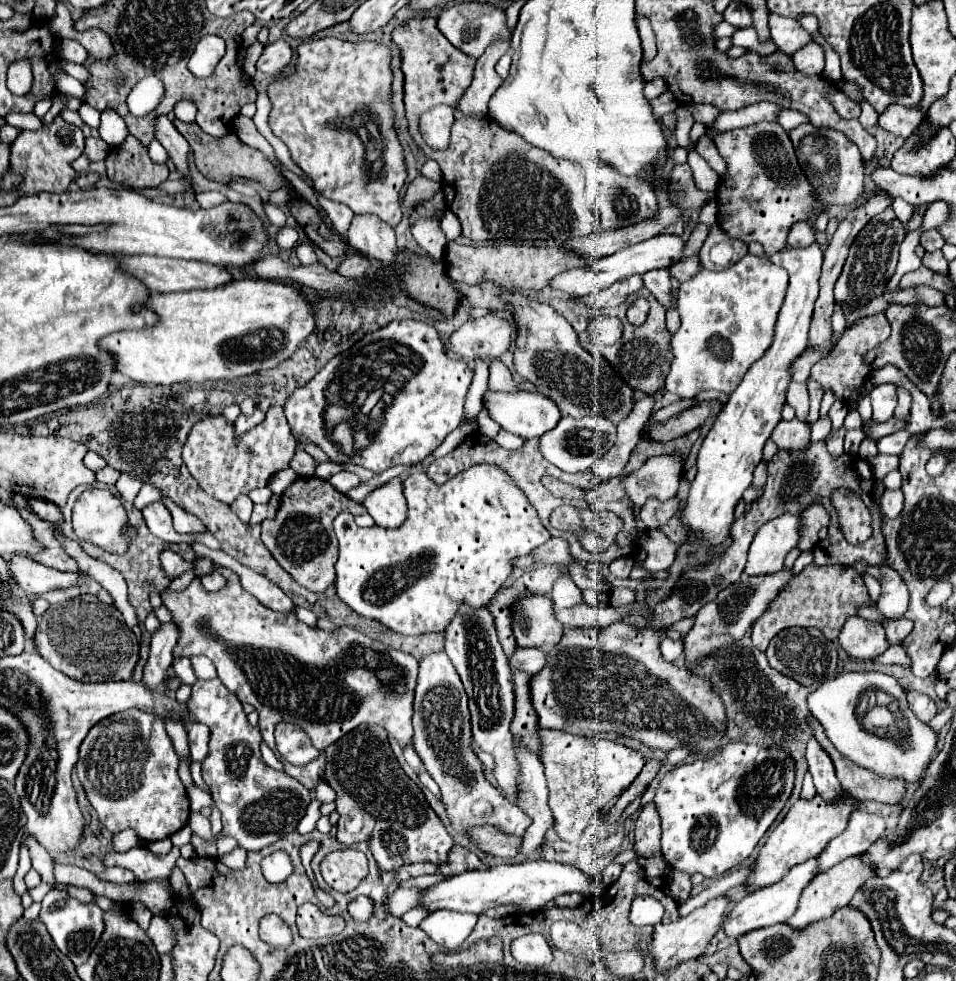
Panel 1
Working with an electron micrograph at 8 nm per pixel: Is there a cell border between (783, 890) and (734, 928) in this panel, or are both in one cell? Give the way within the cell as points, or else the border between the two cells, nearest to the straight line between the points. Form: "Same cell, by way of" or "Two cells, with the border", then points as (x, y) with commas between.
Same cell, by way of (755, 909)

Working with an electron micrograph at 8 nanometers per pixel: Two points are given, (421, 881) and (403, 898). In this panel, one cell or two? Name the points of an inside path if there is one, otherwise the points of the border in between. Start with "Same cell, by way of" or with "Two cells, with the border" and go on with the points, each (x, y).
Two cells, with the border (399, 888), (409, 889), (412, 887), (417, 887), (423, 889)

